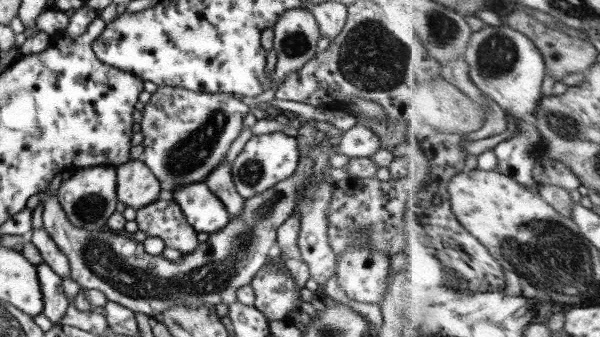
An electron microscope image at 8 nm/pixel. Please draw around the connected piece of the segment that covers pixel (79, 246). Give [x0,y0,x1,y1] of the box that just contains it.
[41,155,313,321]

